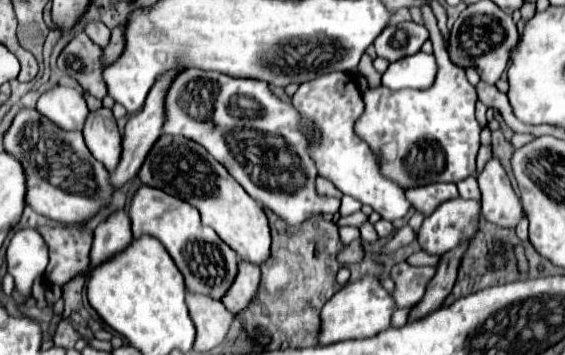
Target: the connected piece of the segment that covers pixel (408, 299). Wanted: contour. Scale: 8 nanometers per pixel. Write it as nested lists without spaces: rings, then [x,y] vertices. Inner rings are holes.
[[[399,262],[391,268],[391,280],[395,282],[393,300],[395,308],[413,308],[425,294],[425,286],[433,278],[435,268],[429,266],[409,266],[407,262]]]

